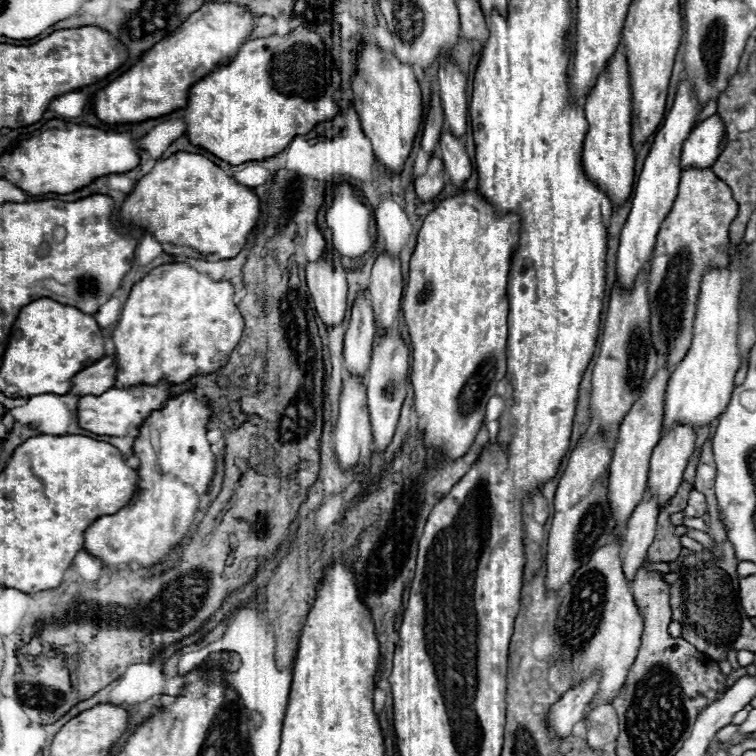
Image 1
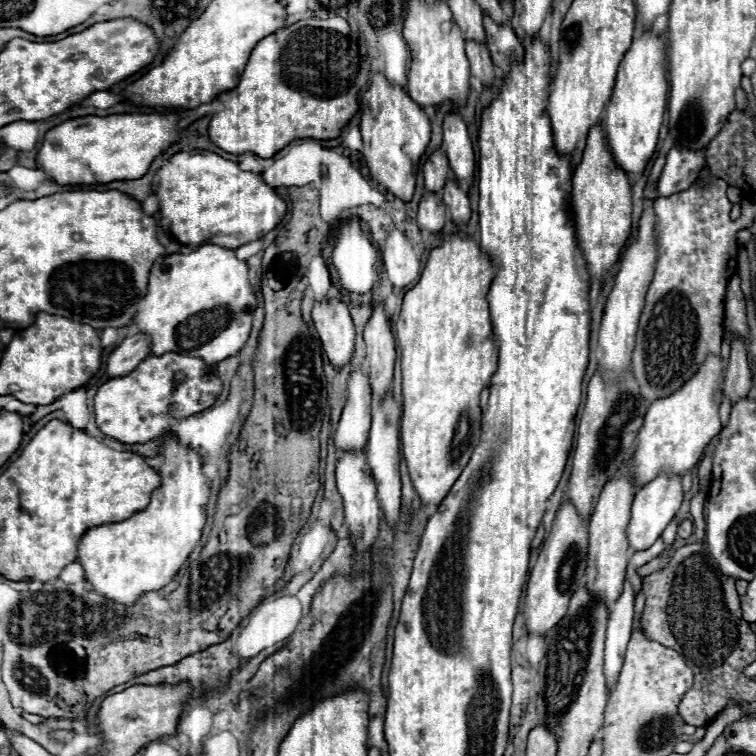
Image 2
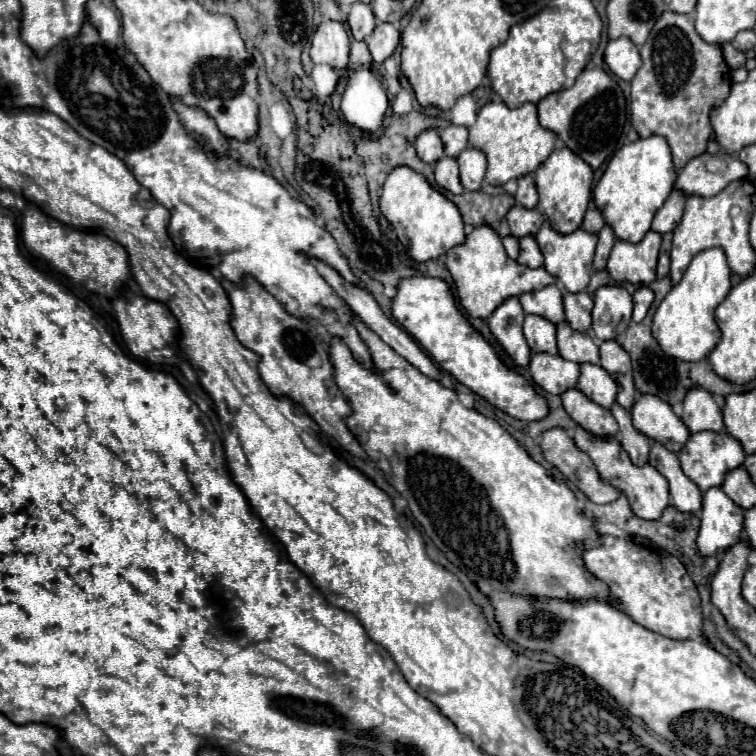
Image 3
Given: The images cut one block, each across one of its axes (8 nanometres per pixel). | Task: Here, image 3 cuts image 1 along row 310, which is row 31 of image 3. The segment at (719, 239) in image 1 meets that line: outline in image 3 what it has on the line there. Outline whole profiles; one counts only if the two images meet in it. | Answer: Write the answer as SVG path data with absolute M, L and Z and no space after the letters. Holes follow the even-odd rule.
M666 10L660 20L656 20L648 42L640 48L640 58L642 58L642 68L636 72L632 78L632 128L638 132L640 138L648 136L662 136L666 138L670 150L672 150L672 160L674 168L680 172L684 164L700 154L706 152L706 144L712 136L712 126L710 126L710 110L712 106L718 106L726 100L730 92L730 68L724 62L722 50L718 44L706 44L698 32L694 30L694 16L692 14L676 14Z

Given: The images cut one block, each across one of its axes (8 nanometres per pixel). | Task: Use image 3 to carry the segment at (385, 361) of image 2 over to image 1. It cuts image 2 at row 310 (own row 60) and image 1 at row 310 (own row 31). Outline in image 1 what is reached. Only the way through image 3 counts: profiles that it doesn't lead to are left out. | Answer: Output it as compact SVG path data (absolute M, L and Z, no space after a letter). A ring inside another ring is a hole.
M384 250L374 262L370 284L368 284L368 292L370 292L368 300L374 308L378 330L392 328L400 310L402 286L404 280L402 280L400 260Z

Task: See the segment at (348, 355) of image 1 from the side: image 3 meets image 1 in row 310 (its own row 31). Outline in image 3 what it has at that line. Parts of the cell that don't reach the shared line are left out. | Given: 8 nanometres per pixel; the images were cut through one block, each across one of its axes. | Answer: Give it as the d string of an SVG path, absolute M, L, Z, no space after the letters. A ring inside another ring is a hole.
M356 2L352 4L350 8L350 14L348 14L348 24L350 24L350 30L352 30L352 36L356 40L364 40L376 26L376 18L370 10L368 4L362 4L362 2Z

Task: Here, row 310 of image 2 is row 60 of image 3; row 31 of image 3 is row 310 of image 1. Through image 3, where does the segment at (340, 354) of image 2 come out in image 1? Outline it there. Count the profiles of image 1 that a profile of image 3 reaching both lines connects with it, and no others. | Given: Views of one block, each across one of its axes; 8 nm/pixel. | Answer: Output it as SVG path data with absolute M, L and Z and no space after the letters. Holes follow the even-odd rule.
M326 258L306 264L306 282L314 298L318 316L326 326L342 322L346 312L346 270L342 264L332 264Z

